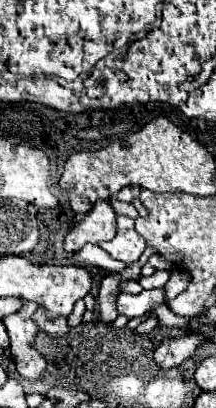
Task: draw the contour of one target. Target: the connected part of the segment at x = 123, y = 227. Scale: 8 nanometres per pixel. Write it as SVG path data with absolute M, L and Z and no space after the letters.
M117 217L117 235L107 241L99 243L113 259L123 263L135 263L145 251L145 239L135 231L131 217Z

